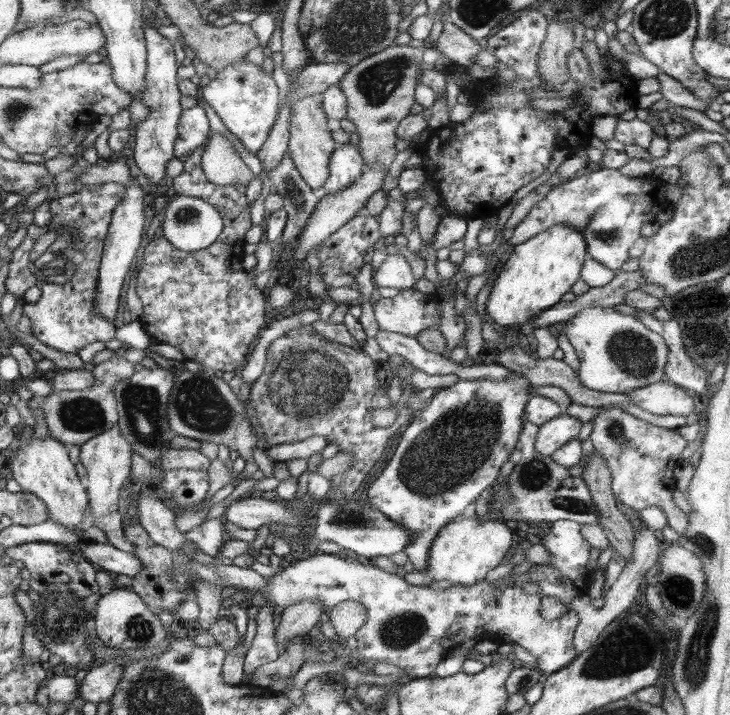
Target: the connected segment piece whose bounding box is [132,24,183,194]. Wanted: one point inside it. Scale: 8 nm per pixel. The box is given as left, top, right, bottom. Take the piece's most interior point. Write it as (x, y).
(156, 135)

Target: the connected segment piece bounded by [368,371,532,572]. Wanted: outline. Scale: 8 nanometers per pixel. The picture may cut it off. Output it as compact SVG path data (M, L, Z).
M512 371L512 374L506 378L506 380L500 380L500 382L494 382L494 380L462 380L454 384L454 386L441 389L438 393L434 394L434 397L430 399L427 405L418 409L414 414L414 420L399 436L399 440L396 441L396 446L394 447L394 454L389 461L389 464L384 468L380 476L371 483L368 488L368 502L378 508L384 516L388 516L391 520L394 520L396 524L400 524L402 528L406 528L408 532L412 532L412 539L410 543L404 547L404 552L408 556L408 560L414 564L414 570L416 572L424 572L428 568L428 556L430 546L433 544L433 540L437 538L438 532L445 524L458 519L462 514L464 514L464 508L472 504L478 496L482 496L492 484L494 480L498 478L498 470L500 466L510 458L510 454L514 452L516 444L518 444L518 434L521 434L522 427L525 424L525 407L528 406L530 400L530 380L524 378L522 374L516 374Z

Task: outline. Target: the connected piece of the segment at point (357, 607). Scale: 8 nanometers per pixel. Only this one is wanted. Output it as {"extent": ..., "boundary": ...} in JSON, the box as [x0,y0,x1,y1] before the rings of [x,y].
{"extent":[325,601,368,640],"boundary":[[[344,601],[335,605],[325,618],[333,624],[336,635],[348,640],[358,630],[367,628],[368,609],[360,601]]]}

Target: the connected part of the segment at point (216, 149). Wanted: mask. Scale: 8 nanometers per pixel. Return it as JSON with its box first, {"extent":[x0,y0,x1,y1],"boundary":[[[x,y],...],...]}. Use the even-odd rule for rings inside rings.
{"extent":[201,132,254,186],"boundary":[[[220,132],[208,136],[201,165],[208,181],[220,186],[241,184],[254,180],[254,173],[245,164],[232,142]]]}

